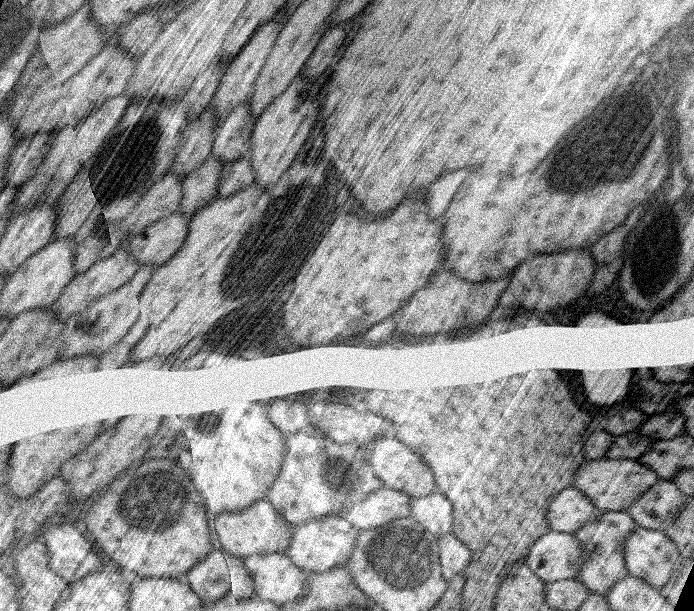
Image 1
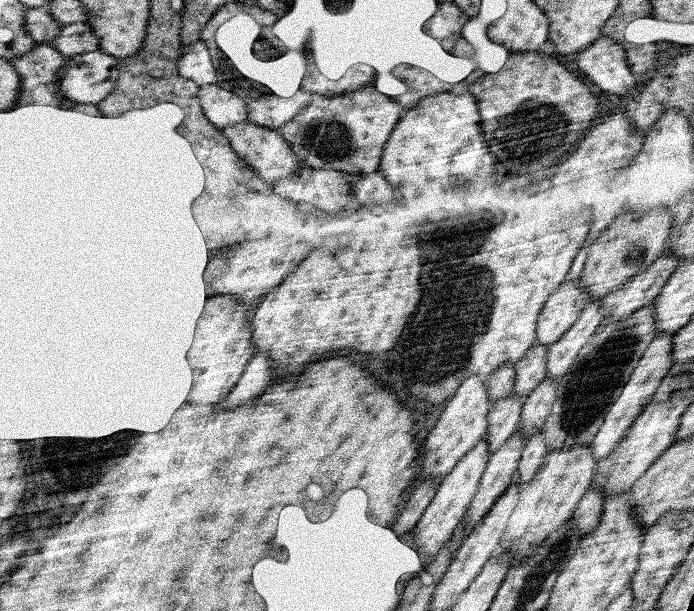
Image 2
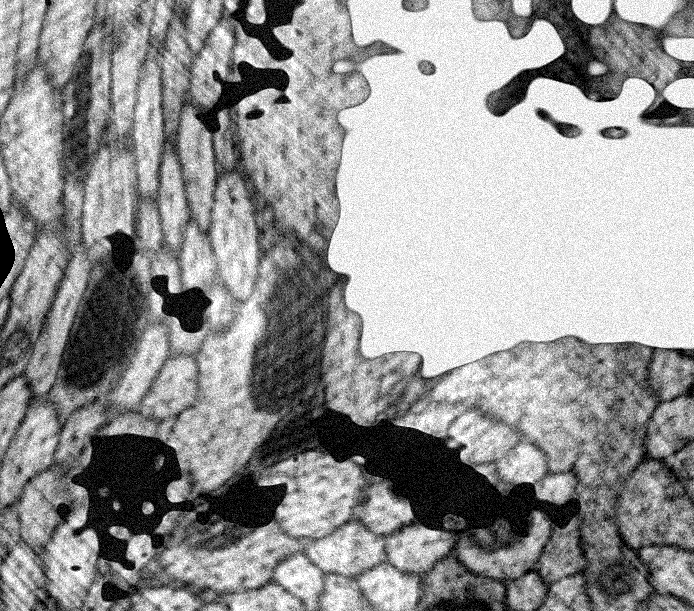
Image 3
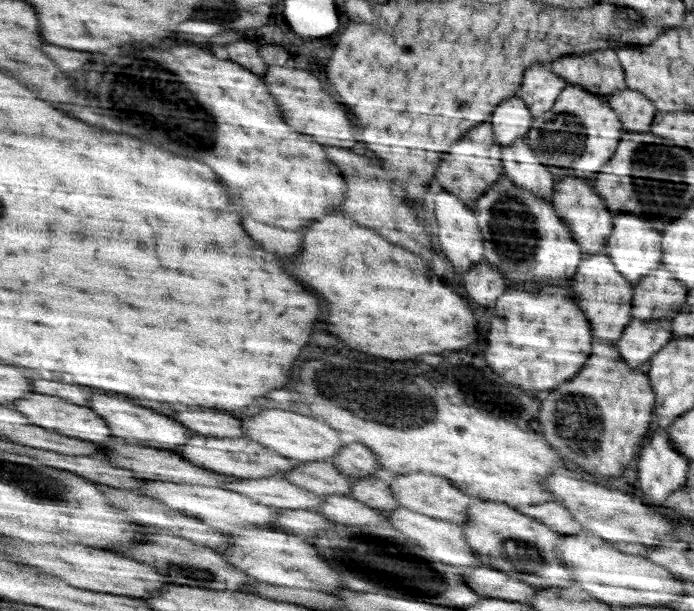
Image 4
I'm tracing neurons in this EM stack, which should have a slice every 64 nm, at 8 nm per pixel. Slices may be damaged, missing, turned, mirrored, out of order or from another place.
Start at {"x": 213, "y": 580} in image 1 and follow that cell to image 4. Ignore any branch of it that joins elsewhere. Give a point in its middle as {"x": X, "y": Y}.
{"x": 644, "y": 339}

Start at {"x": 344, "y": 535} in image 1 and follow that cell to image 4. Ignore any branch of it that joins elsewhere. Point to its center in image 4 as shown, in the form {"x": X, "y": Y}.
{"x": 588, "y": 215}

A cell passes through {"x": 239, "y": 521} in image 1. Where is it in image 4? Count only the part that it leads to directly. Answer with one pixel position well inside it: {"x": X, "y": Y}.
{"x": 607, "y": 295}

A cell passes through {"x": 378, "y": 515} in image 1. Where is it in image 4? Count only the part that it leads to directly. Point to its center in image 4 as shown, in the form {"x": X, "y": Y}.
{"x": 521, "y": 165}

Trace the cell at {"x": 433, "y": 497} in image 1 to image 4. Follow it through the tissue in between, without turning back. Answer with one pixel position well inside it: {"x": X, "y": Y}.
{"x": 511, "y": 124}

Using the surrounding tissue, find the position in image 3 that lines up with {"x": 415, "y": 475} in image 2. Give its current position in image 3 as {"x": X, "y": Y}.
{"x": 241, "y": 151}

